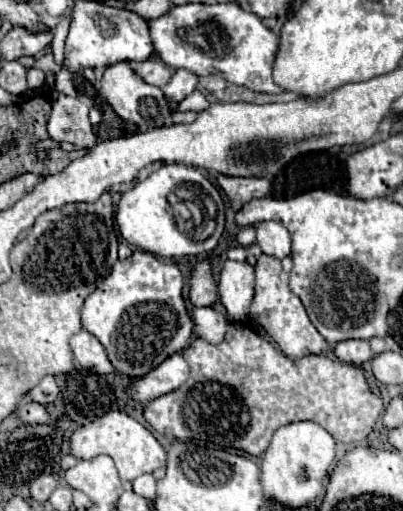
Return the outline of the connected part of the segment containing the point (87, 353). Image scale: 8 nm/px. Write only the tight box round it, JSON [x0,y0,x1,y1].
[70,331,114,375]

